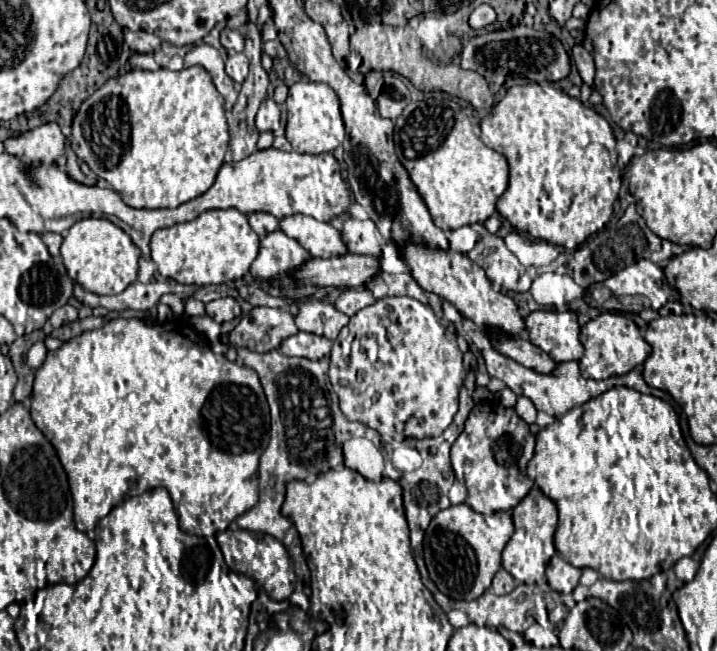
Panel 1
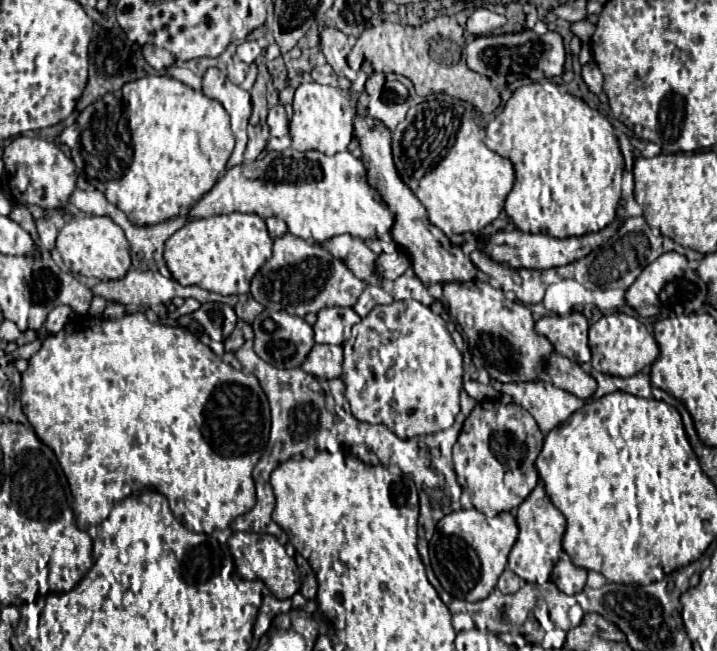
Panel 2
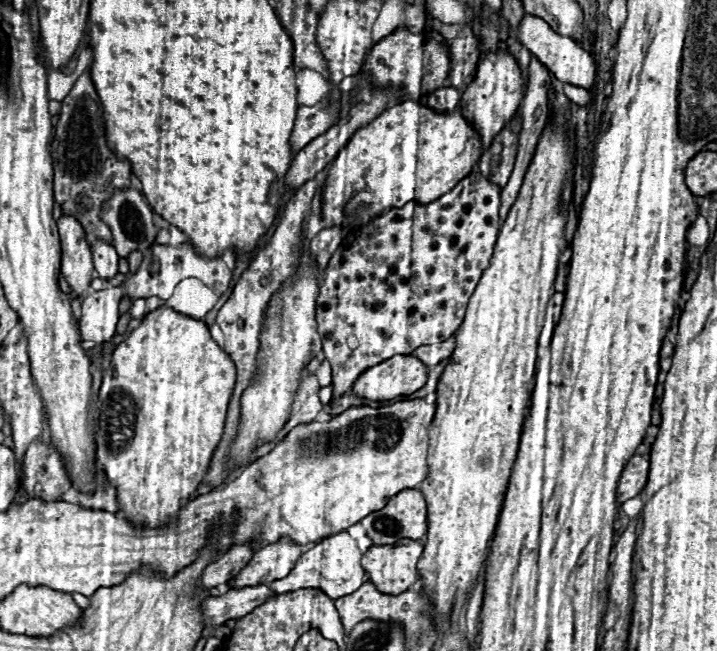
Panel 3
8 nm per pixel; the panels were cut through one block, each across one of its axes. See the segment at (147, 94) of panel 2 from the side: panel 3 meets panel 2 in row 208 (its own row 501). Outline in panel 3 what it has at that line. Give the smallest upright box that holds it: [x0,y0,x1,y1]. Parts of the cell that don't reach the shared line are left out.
[92,306,236,526]

